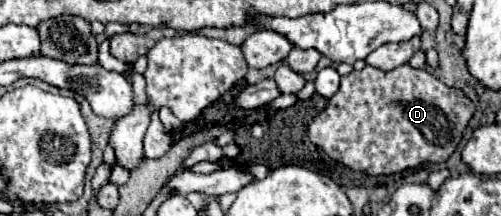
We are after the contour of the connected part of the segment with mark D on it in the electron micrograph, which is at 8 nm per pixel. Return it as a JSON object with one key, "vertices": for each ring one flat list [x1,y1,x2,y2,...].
{"vertices":[[404,64,404,66,400,66,400,68,394,68,394,70,390,70,390,72,384,72,384,70,378,70,378,68,374,68,374,66,366,66,364,70,352,70,348,76,342,76,342,80,340,80,340,88,338,88,338,92,328,100,328,106,312,120,312,124,308,126,308,136,310,136,310,140,318,146,318,148,322,148,332,160,336,160,336,162,340,162,340,164,344,164,344,166,348,166,348,168,352,168,352,170,362,170,362,172,368,172,368,174,374,174,374,176,378,176,378,174,396,174,396,172,404,172,404,170,410,170,410,168,418,168,418,166,422,166,422,164,426,164,426,162,434,162,434,164,440,164,440,162,446,162,450,156,452,156,452,152,456,150,456,146,460,144,460,140,462,140,462,134,464,134,464,128,468,126,468,120,472,118,472,112,474,112,474,104,460,92,460,90,456,90,456,88,448,88,444,82,440,82,438,78,434,78,430,72,426,72,426,70,414,70,414,68,410,68,408,64]]}

